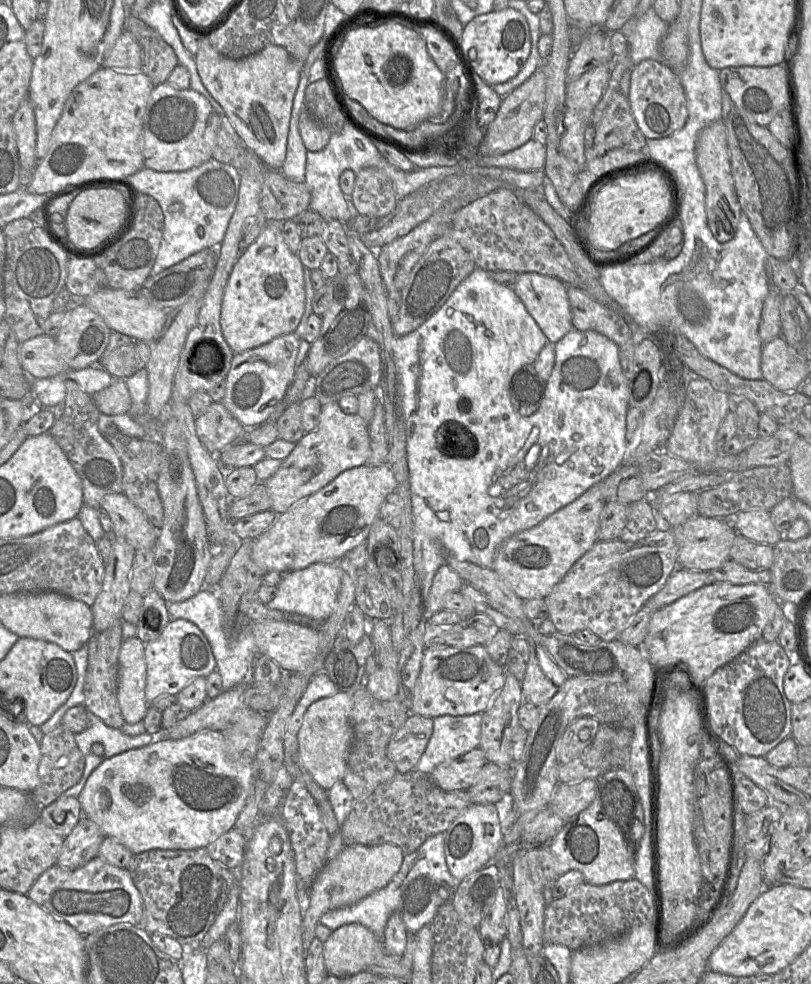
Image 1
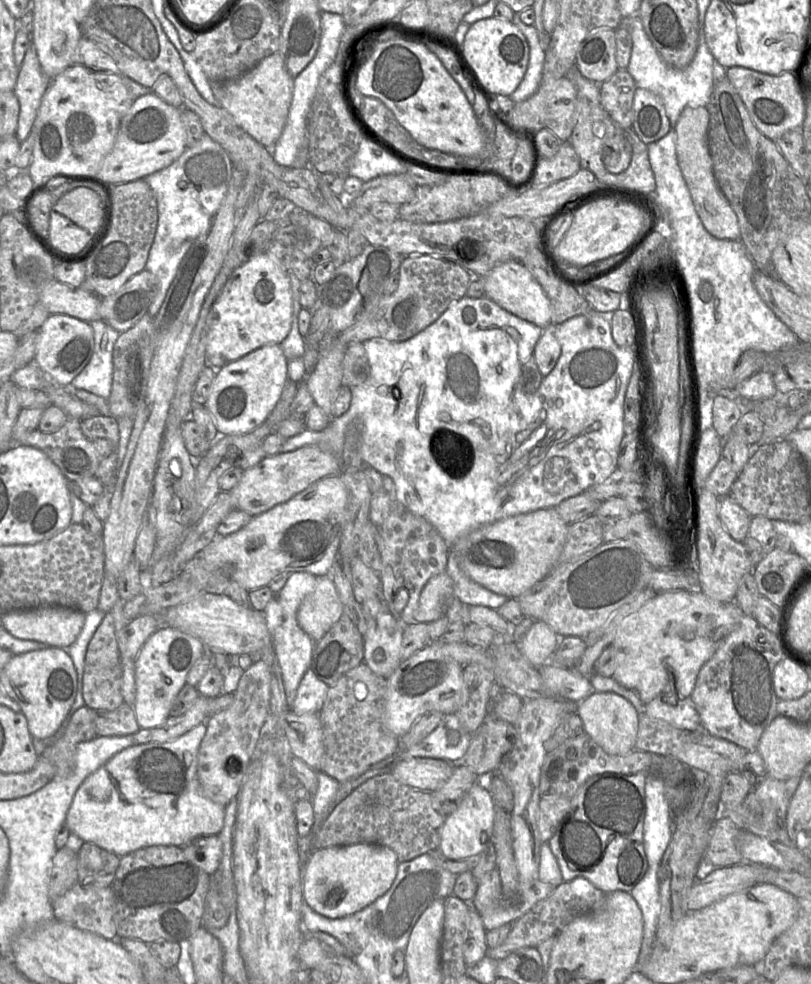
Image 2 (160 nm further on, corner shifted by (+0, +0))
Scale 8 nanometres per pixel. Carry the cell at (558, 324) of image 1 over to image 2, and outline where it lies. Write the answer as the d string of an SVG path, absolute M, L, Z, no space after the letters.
M509 260L502 262L486 274L483 280L484 297L492 300L501 308L541 328L551 324L552 309L550 300L540 283L521 261Z

